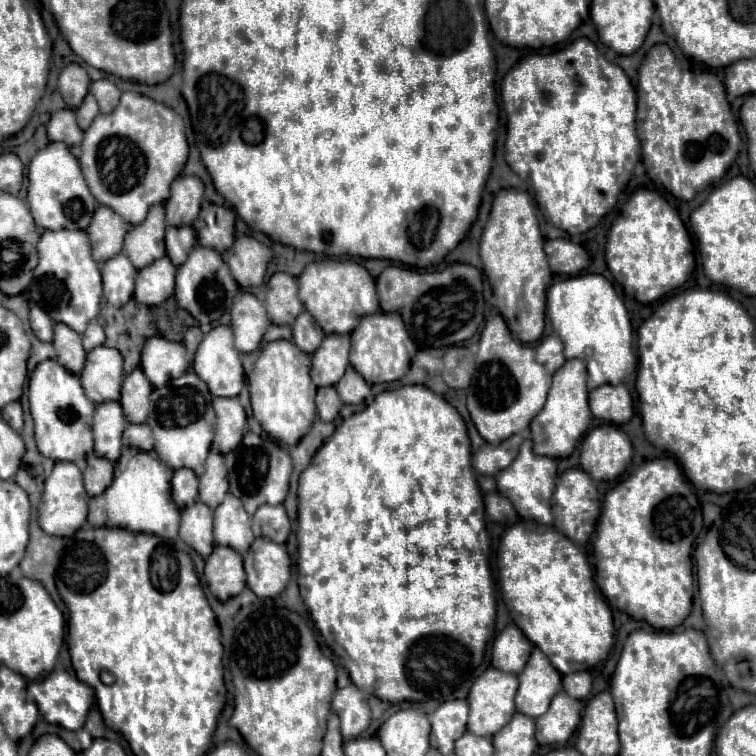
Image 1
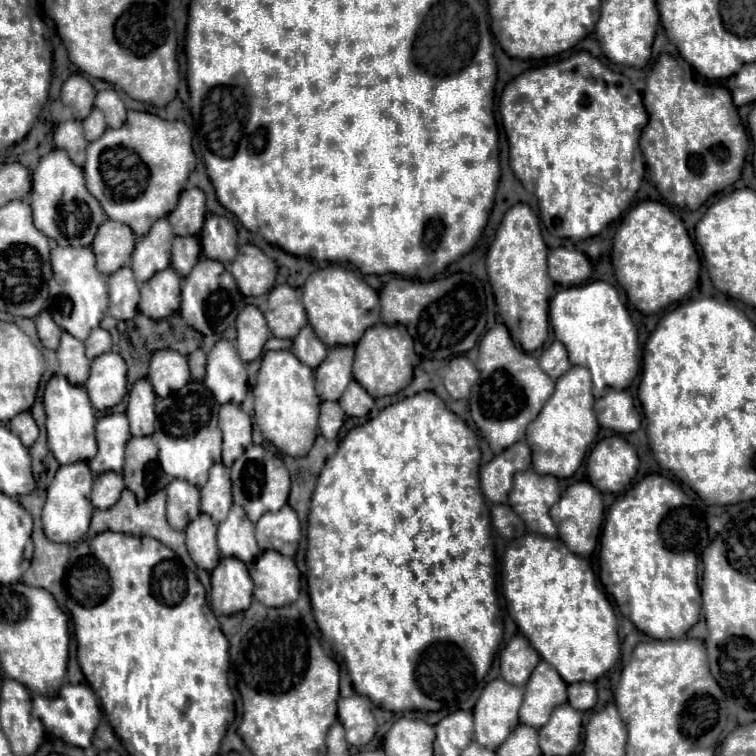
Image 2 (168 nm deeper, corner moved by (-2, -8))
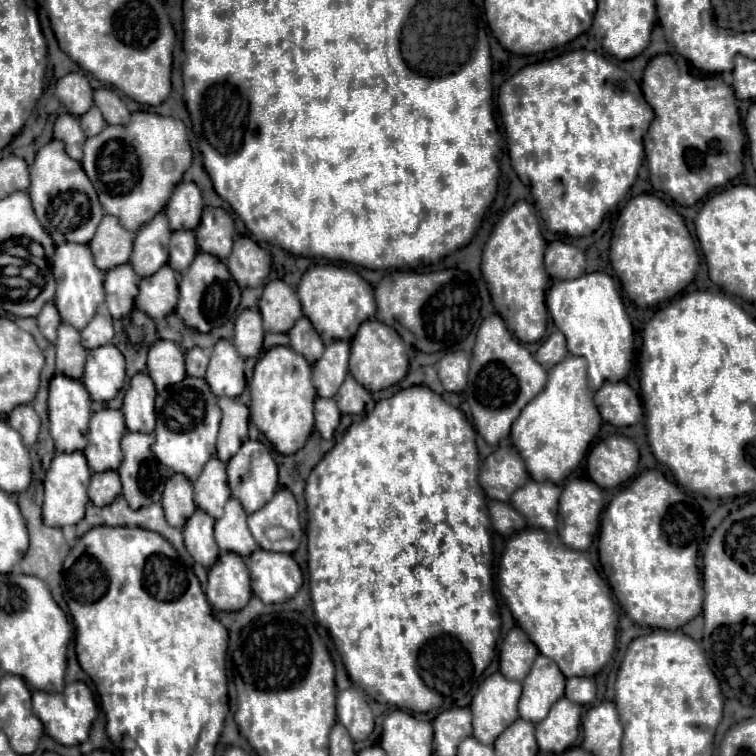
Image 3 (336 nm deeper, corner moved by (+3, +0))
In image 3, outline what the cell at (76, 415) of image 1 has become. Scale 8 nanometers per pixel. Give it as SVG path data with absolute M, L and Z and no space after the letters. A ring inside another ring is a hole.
M60 372L54 374L48 388L48 420L50 420L50 436L56 444L56 452L74 452L86 448L88 420L92 414L92 400L80 380L70 380Z

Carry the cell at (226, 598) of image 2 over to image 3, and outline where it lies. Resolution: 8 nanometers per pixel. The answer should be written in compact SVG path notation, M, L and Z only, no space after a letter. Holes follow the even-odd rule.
M234 552L220 554L214 568L208 572L206 598L214 610L242 610L250 600L250 574L242 558Z

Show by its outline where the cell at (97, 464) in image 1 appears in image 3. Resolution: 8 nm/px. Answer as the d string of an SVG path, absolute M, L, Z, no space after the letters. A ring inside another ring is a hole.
M108 470L108 472L100 472L100 474L92 474L88 492L90 492L90 500L94 506L110 504L122 492L118 472Z

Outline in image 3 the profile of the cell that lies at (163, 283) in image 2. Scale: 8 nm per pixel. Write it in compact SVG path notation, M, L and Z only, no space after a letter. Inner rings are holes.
M166 264L162 266L154 276L142 278L138 284L138 296L136 296L136 308L146 312L150 318L158 320L174 312L174 304L178 302L178 282L176 282L176 272Z

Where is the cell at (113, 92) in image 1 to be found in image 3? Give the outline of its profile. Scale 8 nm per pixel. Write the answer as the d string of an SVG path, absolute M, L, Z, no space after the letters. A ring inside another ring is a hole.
M112 88L94 90L94 104L100 108L100 112L108 124L126 124L126 120L130 118L126 104Z

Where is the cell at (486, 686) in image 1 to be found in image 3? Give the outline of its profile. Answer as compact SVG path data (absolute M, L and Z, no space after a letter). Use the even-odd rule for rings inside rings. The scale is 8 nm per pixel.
M500 672L488 676L476 696L470 702L474 738L482 744L494 744L500 732L504 732L518 718L518 700L522 684L506 680Z

